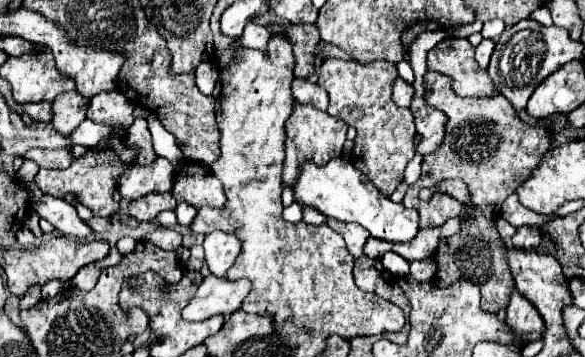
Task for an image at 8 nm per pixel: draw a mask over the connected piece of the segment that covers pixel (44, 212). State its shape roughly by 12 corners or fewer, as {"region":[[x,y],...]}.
{"region":[[44,196],[34,208],[70,238],[94,230],[62,198]]}

